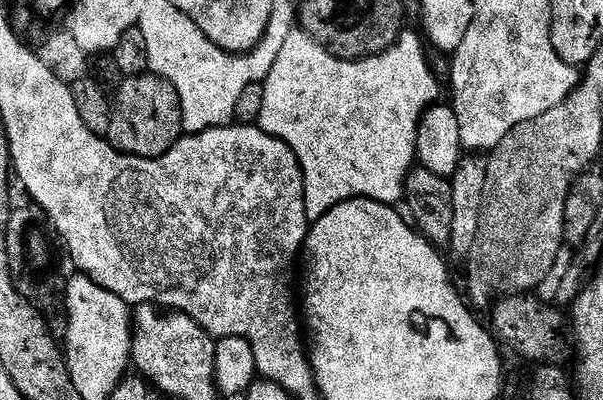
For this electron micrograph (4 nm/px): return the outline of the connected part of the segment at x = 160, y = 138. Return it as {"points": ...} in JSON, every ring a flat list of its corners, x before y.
{"points":[[154,74,129,76,122,83,119,93,113,96,112,121,109,122,106,139,119,152,157,160,184,135,181,98,169,81]]}

